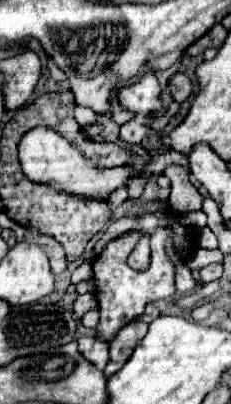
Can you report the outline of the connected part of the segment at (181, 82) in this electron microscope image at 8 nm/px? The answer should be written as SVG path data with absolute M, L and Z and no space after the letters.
M177 72L177 74L169 80L169 92L171 92L171 96L173 96L175 102L183 102L183 100L187 100L187 98L191 96L191 92L193 92L193 82L191 82L185 74Z

